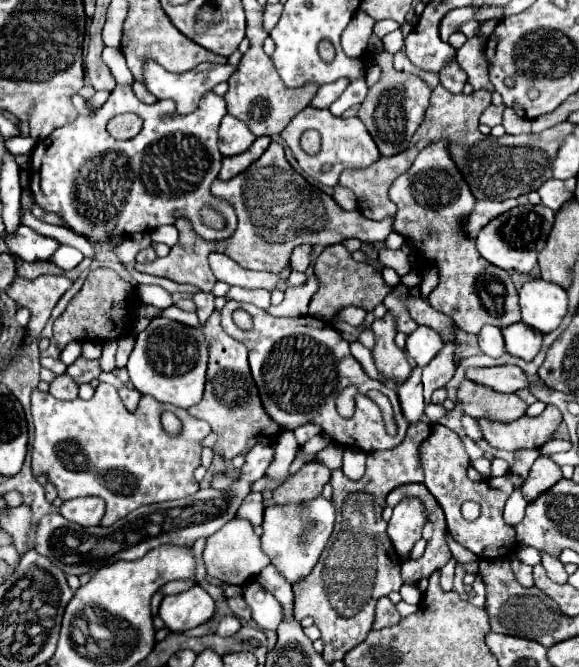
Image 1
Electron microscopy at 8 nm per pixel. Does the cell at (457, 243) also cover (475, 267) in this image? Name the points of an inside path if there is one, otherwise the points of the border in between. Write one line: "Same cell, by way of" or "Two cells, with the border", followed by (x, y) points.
Same cell, by way of (458, 260)

